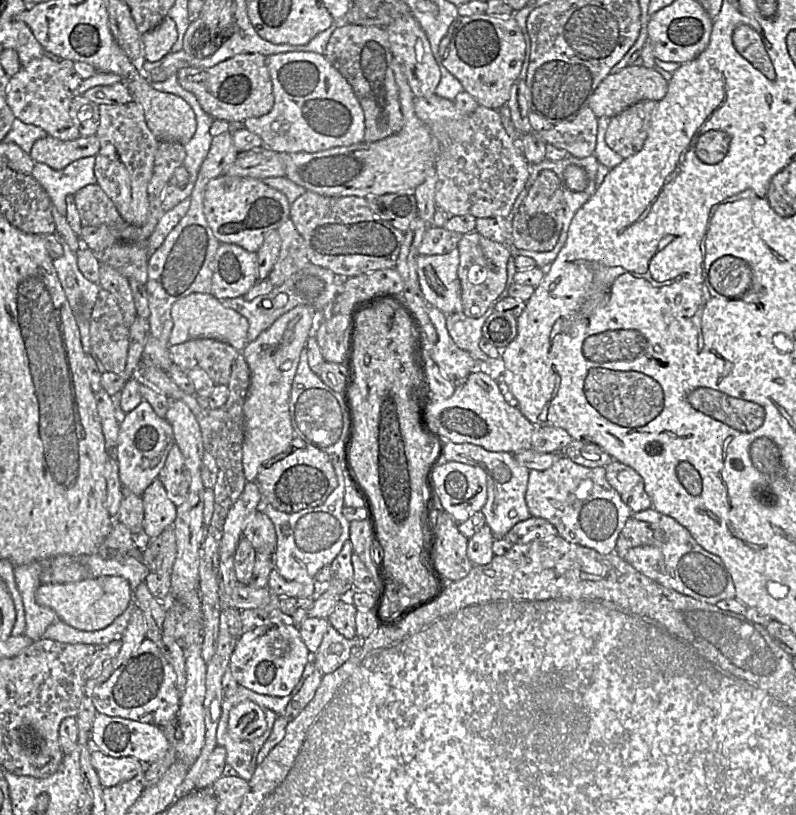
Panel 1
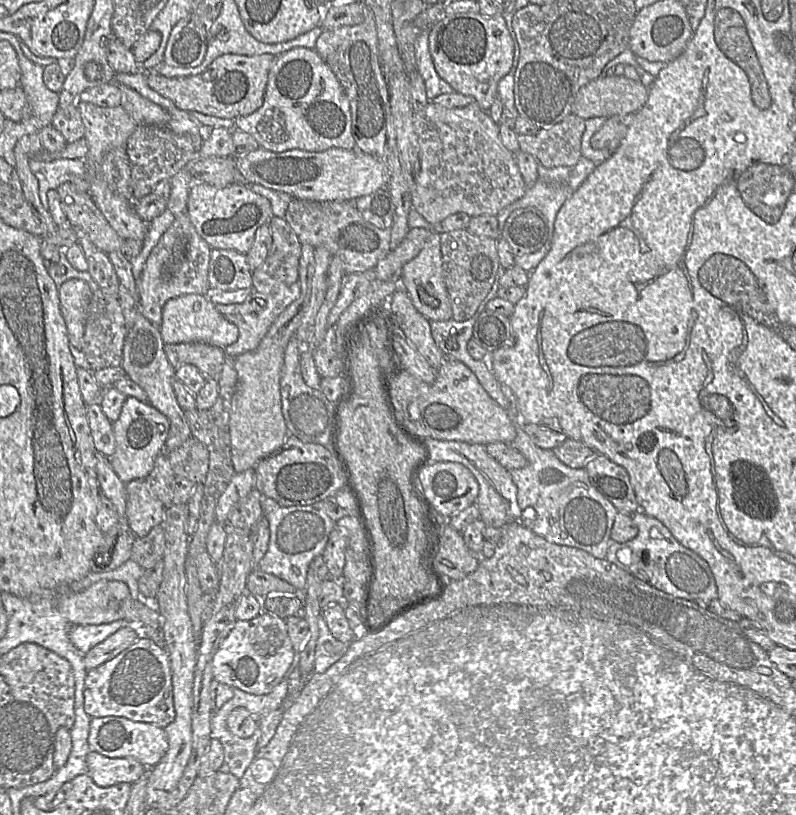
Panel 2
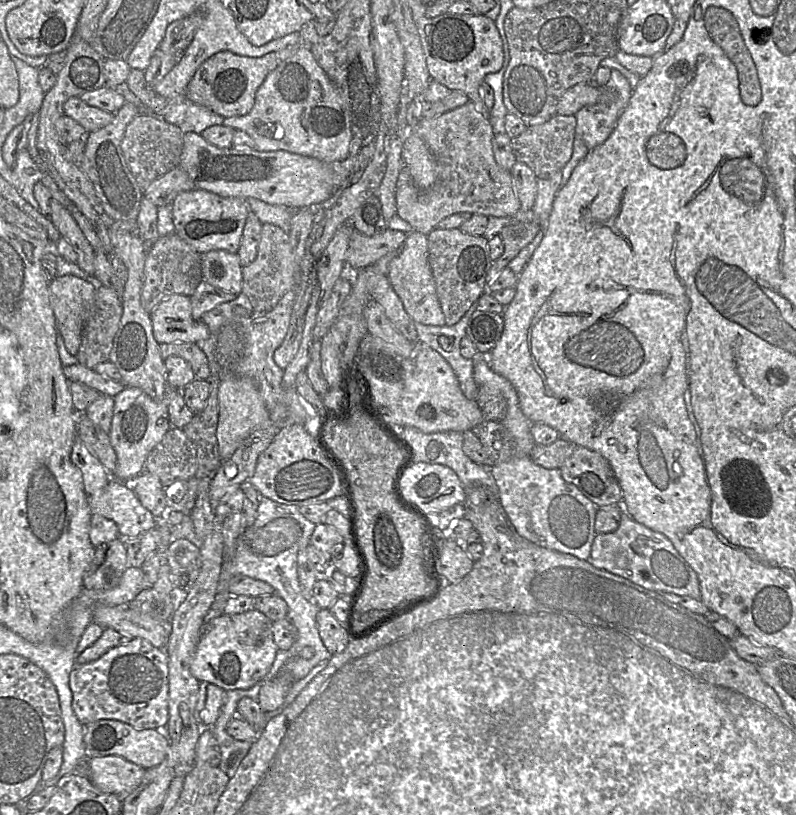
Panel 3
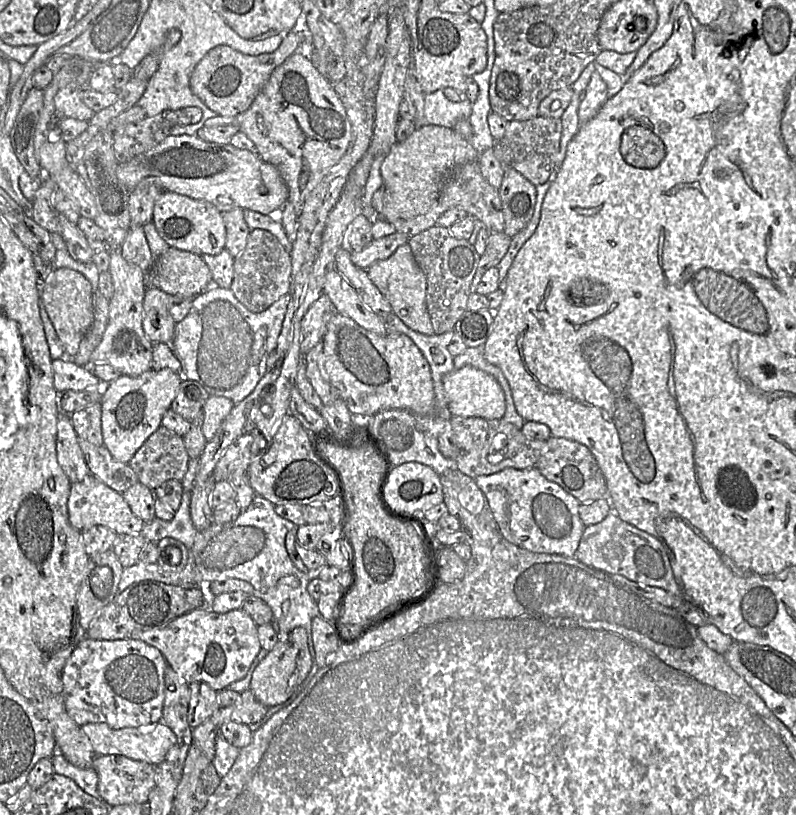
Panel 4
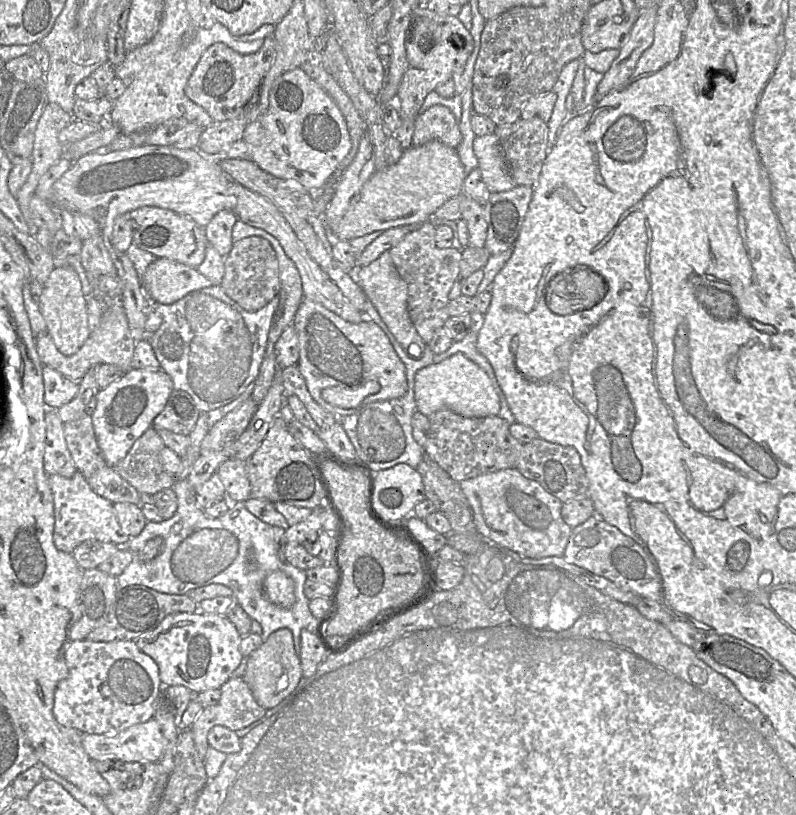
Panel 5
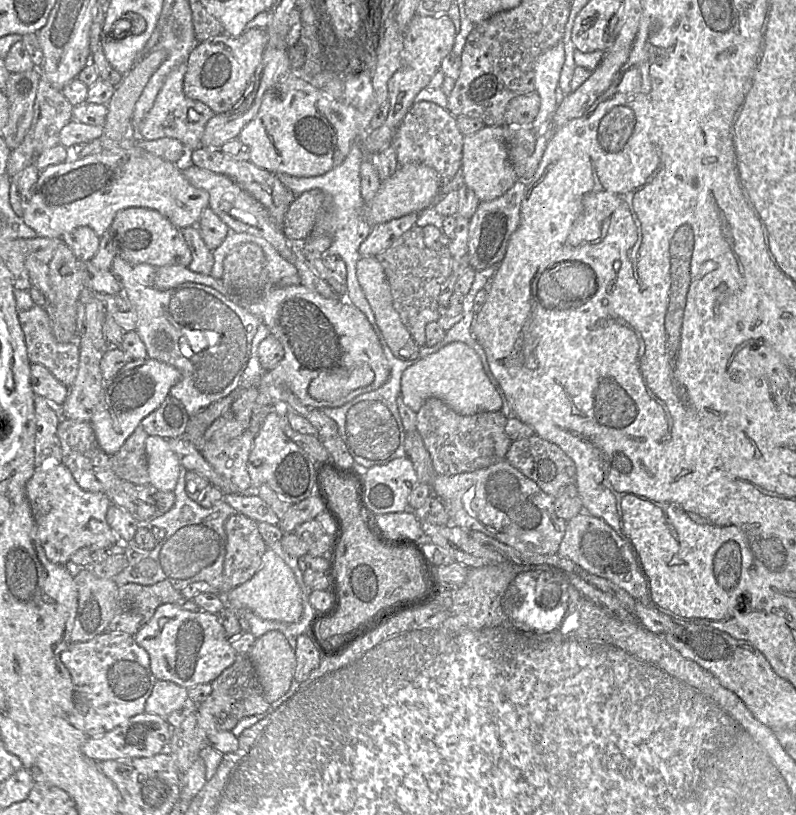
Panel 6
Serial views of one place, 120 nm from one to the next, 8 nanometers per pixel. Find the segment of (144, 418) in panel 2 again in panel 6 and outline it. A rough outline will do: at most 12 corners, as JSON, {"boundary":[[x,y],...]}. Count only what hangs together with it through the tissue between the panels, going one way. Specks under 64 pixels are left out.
{"boundary":[[148,357],[106,381],[91,419],[117,453],[180,378]]}

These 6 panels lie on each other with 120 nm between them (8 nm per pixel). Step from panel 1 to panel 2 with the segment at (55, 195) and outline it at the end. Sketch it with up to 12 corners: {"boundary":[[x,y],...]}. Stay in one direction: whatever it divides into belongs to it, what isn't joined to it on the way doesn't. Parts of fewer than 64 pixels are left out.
{"boundary":[[32,157],[46,209],[48,190],[87,176],[86,158],[44,161]]}

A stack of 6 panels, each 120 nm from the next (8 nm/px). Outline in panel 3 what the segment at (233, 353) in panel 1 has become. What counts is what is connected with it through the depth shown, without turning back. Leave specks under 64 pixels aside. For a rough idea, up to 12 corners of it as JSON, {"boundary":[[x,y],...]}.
{"boundary":[[196,343],[159,344],[161,356],[187,361],[196,378],[212,374],[208,359]]}

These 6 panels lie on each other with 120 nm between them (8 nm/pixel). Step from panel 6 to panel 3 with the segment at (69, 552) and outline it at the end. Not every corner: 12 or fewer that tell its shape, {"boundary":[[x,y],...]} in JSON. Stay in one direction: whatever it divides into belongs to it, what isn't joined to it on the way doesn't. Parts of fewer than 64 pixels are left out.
{"boundary":[[115,478],[88,495],[93,515],[123,539],[159,525],[131,485]]}

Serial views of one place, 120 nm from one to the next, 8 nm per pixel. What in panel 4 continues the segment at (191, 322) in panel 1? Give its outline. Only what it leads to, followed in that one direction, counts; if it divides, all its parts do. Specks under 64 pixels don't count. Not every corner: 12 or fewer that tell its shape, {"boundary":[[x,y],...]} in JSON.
{"boundary":[[146,287],[142,327],[154,343],[170,344],[176,322],[171,295]]}

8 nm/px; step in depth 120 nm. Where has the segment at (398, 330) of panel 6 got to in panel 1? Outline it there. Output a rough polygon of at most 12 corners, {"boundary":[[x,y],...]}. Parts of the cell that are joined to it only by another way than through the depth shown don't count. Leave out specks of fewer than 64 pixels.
{"boundary":[[458,250],[417,257],[422,294],[444,314],[463,310]]}

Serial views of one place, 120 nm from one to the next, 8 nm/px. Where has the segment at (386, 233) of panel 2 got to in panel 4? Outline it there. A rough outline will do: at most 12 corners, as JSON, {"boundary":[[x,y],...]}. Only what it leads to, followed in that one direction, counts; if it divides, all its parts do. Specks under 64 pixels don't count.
{"boundary":[[396,231],[350,252],[361,269],[389,258],[408,236]]}

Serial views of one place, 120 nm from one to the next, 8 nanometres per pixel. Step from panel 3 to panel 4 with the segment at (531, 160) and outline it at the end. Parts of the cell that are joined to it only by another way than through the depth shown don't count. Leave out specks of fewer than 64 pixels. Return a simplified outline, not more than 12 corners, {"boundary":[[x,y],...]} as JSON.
{"boundary":[[561,118],[509,121],[494,154],[535,186],[556,174]]}

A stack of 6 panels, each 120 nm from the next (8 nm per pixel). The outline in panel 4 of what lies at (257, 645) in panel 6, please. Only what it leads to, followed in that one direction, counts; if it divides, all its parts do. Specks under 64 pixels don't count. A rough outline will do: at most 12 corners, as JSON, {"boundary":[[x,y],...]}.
{"boundary":[[303,628],[278,641],[252,672],[267,708],[305,679],[312,656]]}

